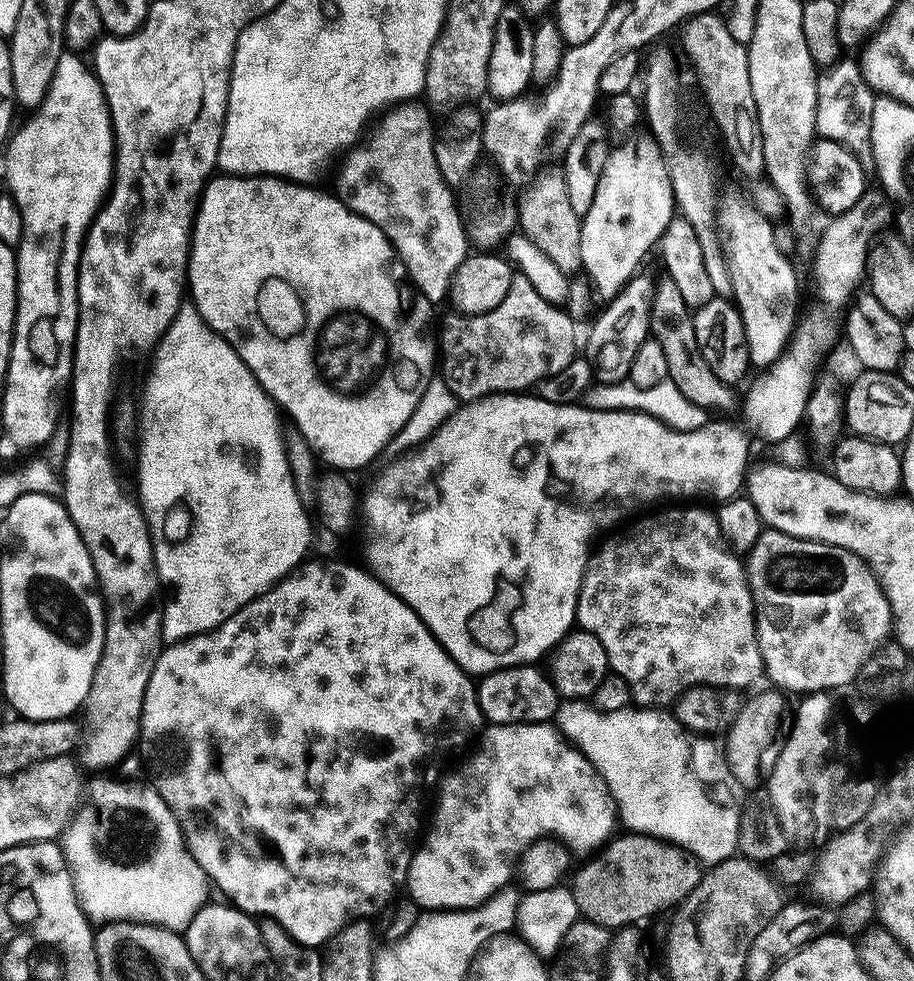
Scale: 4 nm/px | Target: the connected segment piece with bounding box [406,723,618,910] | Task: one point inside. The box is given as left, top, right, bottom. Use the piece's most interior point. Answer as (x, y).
(528, 780)

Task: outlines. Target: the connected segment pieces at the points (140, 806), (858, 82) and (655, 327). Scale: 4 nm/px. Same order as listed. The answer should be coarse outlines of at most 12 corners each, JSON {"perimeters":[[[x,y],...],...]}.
{"perimeters":[[[155,787],[62,833],[89,921],[187,929],[210,881]],[[855,59],[816,77],[816,127],[865,170],[877,93]],[[672,279],[650,296],[650,332],[668,379],[705,410],[728,412],[731,387],[710,370],[693,313]]]}

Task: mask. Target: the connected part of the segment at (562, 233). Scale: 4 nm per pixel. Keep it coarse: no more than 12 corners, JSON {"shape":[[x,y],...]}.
{"shape":[[541,167],[518,228],[558,270],[580,272],[582,217],[563,167]]}

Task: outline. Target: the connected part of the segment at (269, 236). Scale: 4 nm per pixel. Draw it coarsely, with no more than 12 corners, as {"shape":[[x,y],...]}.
{"shape":[[216,174],[186,284],[332,470],[432,383],[433,301],[336,194]]}

